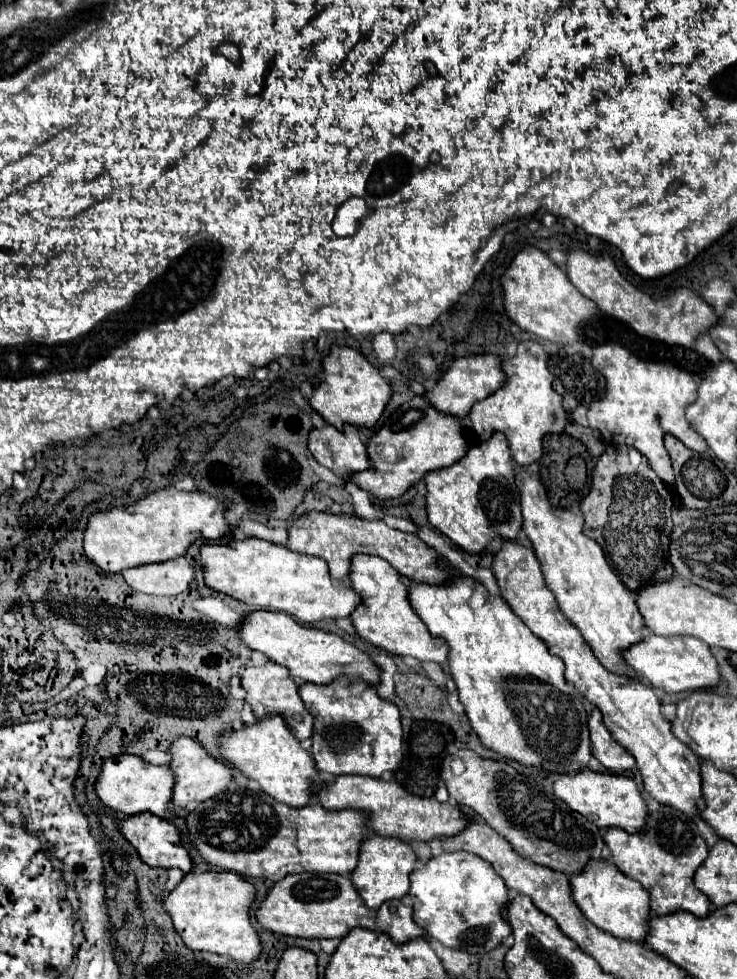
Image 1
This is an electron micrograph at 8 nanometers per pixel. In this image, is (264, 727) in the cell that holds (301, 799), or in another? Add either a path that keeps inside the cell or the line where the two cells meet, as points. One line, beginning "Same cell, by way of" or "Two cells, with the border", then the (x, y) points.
Same cell, by way of (296, 779), (275, 766)

